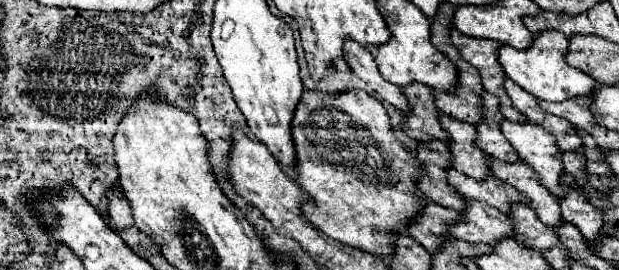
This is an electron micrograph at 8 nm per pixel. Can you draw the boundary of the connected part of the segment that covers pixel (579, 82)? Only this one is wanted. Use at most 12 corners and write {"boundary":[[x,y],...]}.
{"boundary":[[562,32],[536,34],[534,46],[502,46],[510,80],[546,102],[592,96],[596,80],[566,64]]}

